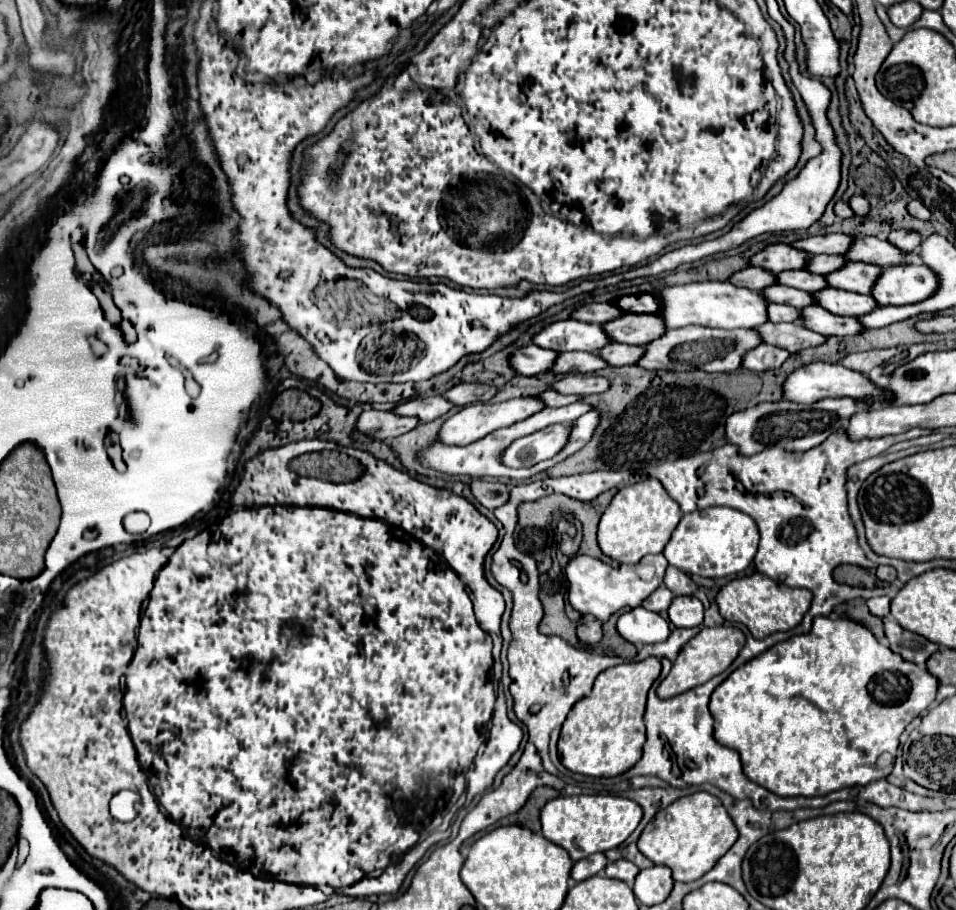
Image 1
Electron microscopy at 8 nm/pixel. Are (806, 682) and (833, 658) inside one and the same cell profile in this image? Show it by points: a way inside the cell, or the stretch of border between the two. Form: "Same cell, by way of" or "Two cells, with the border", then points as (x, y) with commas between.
Same cell, by way of (813, 670)

